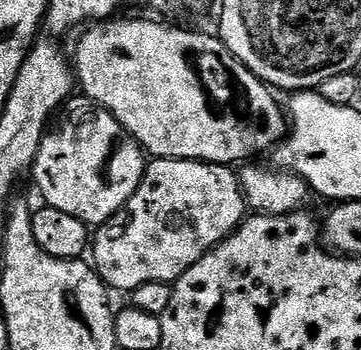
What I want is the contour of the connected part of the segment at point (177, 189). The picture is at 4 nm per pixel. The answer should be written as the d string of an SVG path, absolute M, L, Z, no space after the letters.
M151 159L146 165L140 186L132 198L112 219L106 220L93 233L92 267L107 289L115 293L133 294L148 282L170 284L184 274L204 254L208 254L247 219L248 209L242 196L242 186L233 167L205 164L198 160Z

